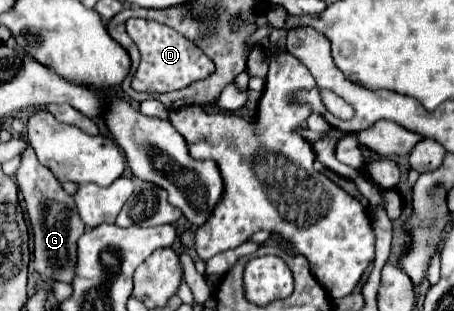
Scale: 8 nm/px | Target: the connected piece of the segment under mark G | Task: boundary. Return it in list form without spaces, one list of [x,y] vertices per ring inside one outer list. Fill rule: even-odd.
[[[28,146],[24,152],[22,166],[18,168],[16,182],[22,192],[22,198],[26,202],[26,210],[32,222],[34,230],[34,270],[44,278],[44,280],[58,280],[58,282],[72,282],[76,274],[76,242],[84,234],[84,222],[80,220],[78,208],[74,204],[74,198],[64,192],[62,184],[44,168],[32,148]]]

